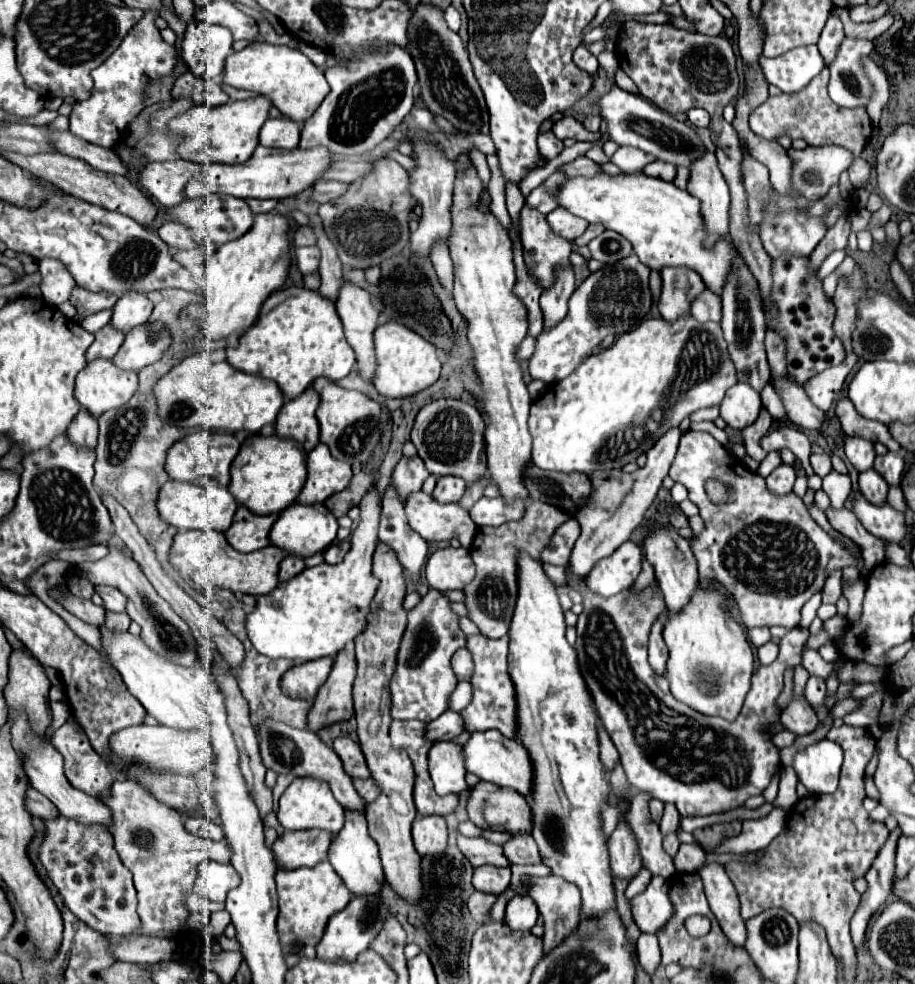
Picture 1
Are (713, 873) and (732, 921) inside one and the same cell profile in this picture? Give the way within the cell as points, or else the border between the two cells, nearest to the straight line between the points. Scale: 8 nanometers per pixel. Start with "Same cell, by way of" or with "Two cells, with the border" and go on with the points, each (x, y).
Same cell, by way of (723, 892), (724, 907)

